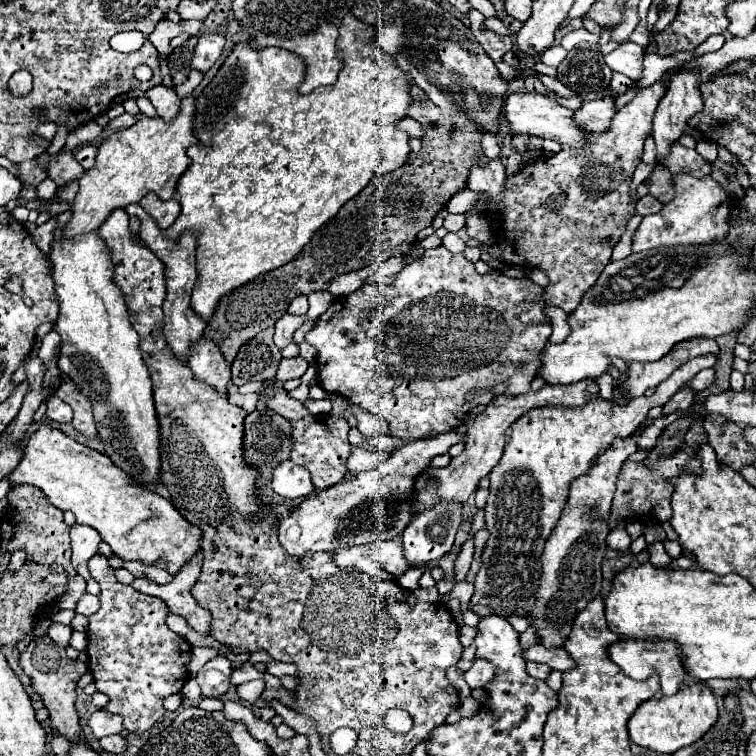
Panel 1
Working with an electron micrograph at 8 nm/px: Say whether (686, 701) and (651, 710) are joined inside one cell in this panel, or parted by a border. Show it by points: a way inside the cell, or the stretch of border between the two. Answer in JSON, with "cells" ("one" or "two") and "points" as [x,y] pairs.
{"cells":"one","points":[[665,705]]}

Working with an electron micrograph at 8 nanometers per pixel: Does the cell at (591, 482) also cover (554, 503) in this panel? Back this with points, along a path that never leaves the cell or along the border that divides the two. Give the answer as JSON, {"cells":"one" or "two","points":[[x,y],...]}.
{"cells":"two","points":[[552,531],[558,519],[560,519],[562,509],[566,506],[572,481],[588,473],[600,456]]}

